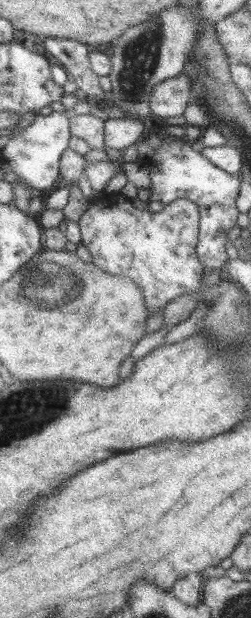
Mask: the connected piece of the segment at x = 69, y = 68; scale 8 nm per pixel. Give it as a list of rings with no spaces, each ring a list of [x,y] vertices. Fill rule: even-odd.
[[[54,37],[42,42],[48,57],[68,73],[77,89],[85,93],[85,101],[91,105],[105,103],[107,94],[99,85],[98,75],[90,67],[87,45]]]

